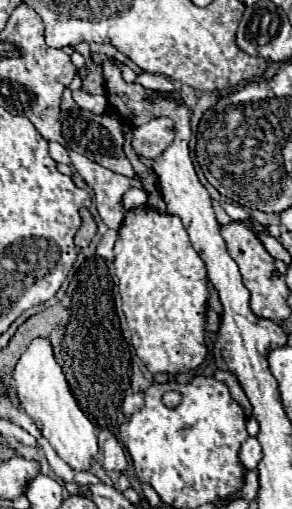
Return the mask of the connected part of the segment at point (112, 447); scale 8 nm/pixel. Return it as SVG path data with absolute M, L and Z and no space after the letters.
M109 437L103 445L103 467L105 471L125 471L127 459L121 443L115 437Z

